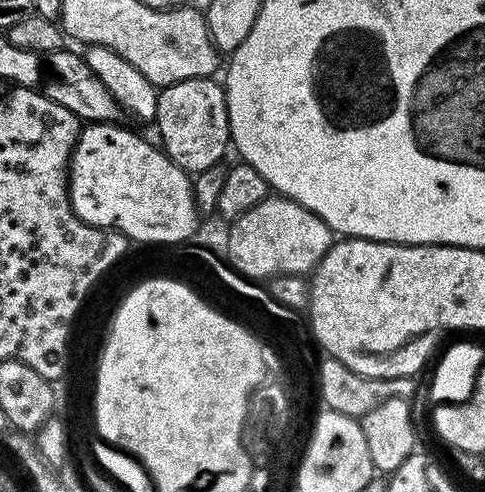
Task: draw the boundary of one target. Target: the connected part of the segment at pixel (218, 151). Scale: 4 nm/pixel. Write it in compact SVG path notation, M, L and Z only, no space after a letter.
M203 76L163 85L158 92L154 127L160 131L162 151L183 172L197 174L223 161L228 148L230 152L228 99L223 83L219 79Z

